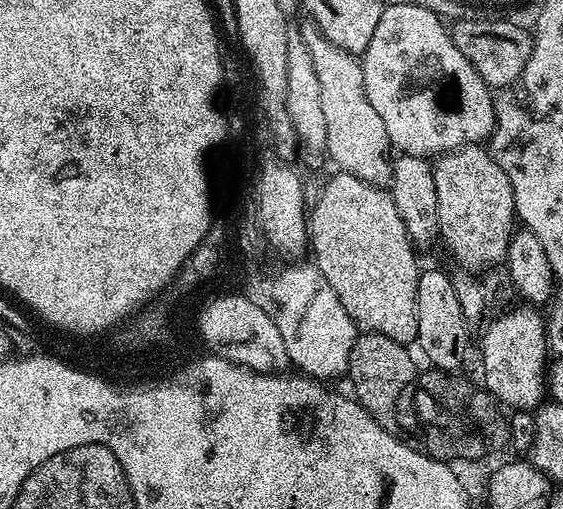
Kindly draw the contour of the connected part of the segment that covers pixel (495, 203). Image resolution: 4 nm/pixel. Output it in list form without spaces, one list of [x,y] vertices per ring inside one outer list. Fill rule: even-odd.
[[[485,145],[461,146],[458,150],[449,150],[433,163],[436,180],[436,204],[438,205],[438,233],[441,241],[446,241],[450,254],[461,269],[482,272],[491,266],[497,266],[505,259],[510,243],[510,235],[516,229],[514,197],[512,184],[504,176],[504,168],[490,153]]]

